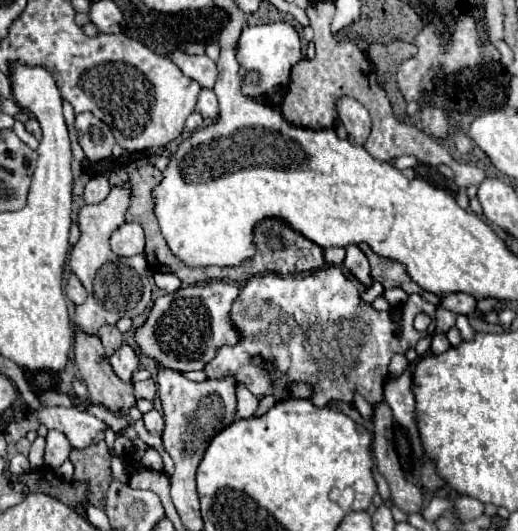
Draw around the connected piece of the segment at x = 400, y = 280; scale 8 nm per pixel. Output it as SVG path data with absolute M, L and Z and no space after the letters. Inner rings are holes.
M361 243L359 247L361 247L361 251L369 257L369 263L371 263L371 269L373 269L373 277L375 277L377 281L381 281L387 289L403 287L403 291L409 293L409 295L411 295L411 293L419 293L425 301L429 301L429 303L433 303L433 305L439 305L439 303L441 303L441 299L439 299L437 295L427 293L427 291L423 291L417 283L413 283L401 263L375 255L367 243ZM377 275L383 275L383 277L377 277Z

